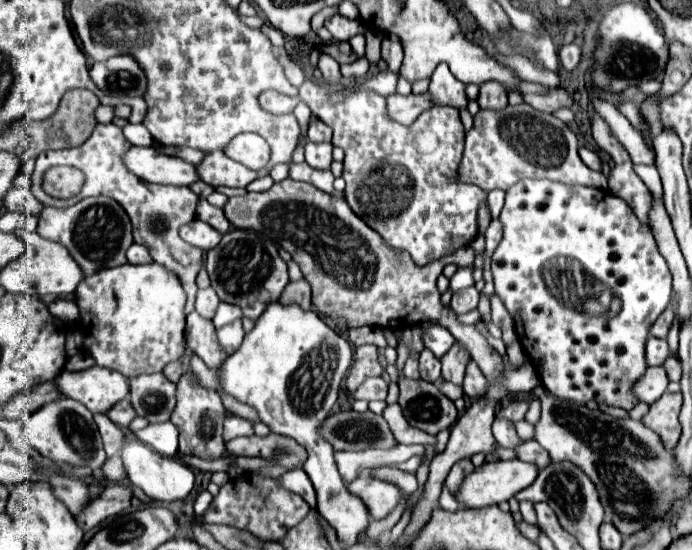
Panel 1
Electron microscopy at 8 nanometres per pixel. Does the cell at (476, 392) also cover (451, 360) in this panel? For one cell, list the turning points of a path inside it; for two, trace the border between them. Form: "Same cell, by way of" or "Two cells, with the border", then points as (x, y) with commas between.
Two cells, with the border (463, 387), (463, 379), (465, 376), (467, 363), (471, 359)

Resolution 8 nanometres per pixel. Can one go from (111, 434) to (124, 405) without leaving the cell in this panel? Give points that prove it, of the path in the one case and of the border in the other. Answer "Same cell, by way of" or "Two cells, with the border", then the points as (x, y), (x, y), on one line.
Two cells, with the border (106, 413), (106, 416), (116, 426), (126, 430)

